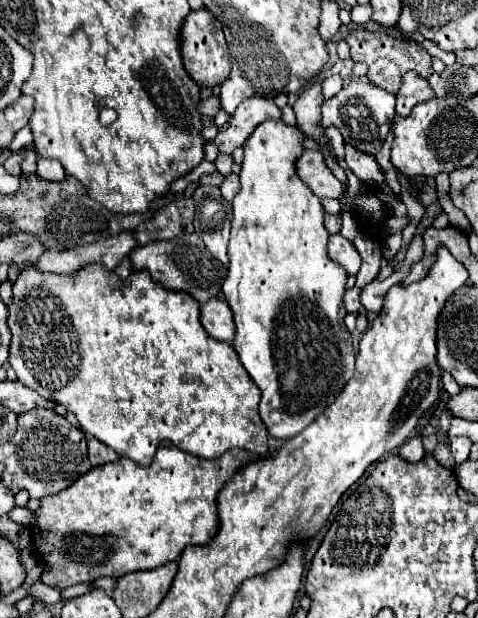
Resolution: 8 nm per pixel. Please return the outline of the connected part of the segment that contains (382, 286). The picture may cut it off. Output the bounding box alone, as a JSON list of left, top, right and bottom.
[361,262,409,314]

